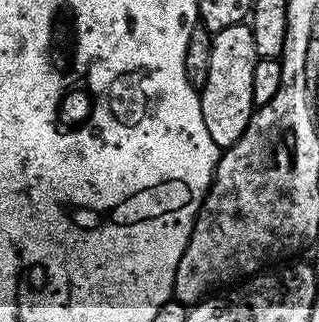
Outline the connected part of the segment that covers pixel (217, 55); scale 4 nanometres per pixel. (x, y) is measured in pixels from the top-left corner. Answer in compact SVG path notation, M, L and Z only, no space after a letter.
M246 24L224 28L213 35L209 47L206 82L200 87L204 128L208 128L208 136L212 136L219 148L229 148L233 142L240 140L240 136L244 136L256 109L252 96L252 72L256 72L259 56L250 27Z

